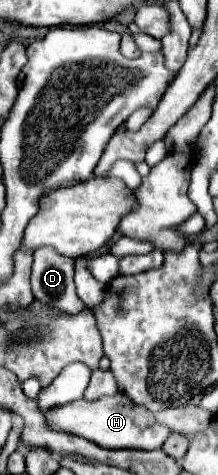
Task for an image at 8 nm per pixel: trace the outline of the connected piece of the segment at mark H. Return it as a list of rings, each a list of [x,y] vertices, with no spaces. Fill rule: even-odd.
[[[117,392],[115,396],[103,396],[99,400],[75,400],[63,406],[55,406],[47,410],[47,424],[55,428],[55,432],[75,434],[79,438],[87,438],[103,448],[135,448],[135,450],[159,450],[165,438],[171,434],[165,426],[157,424],[153,412],[135,404],[129,396]]]

